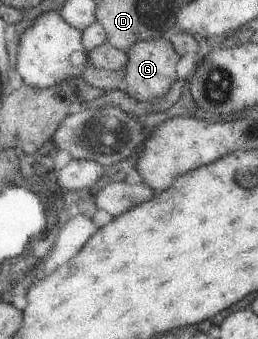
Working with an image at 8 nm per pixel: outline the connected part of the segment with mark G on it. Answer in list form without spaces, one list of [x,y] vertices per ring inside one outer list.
[[[185,32],[175,33],[169,41],[163,38],[144,39],[135,42],[127,51],[127,63],[123,69],[123,77],[125,80],[125,93],[135,101],[144,102],[155,100],[165,94],[171,84],[174,84],[176,78],[175,65],[178,58],[185,54],[196,54],[197,38]]]

